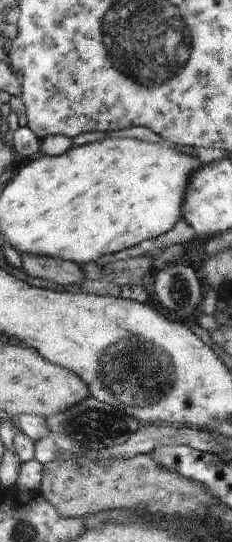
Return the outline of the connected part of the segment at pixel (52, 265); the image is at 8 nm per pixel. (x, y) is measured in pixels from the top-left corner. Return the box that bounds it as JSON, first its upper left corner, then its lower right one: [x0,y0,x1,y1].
[20,254,85,286]

